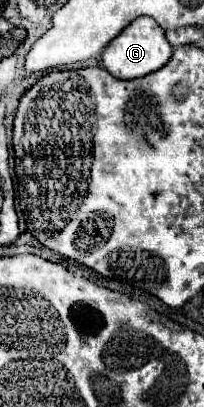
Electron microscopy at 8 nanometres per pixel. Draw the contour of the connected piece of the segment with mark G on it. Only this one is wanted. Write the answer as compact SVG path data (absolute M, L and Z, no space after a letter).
M140 17L132 21L132 25L128 25L128 29L124 29L124 33L120 33L120 37L116 37L116 41L108 45L108 49L104 49L102 63L116 79L138 79L164 67L170 57L172 45L168 45L168 39L160 25L156 25L156 21L152 21L150 17Z

